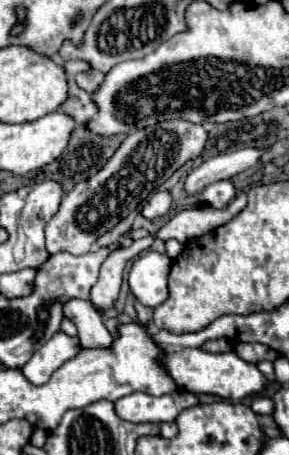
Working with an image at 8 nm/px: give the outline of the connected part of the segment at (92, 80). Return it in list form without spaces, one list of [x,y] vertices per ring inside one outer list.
[[[89,69],[89,71],[85,71],[85,73],[79,73],[79,75],[75,77],[75,81],[79,81],[77,85],[79,85],[83,91],[93,93],[93,91],[95,91],[95,89],[101,85],[103,77],[105,77],[105,73],[95,71],[95,69]]]

